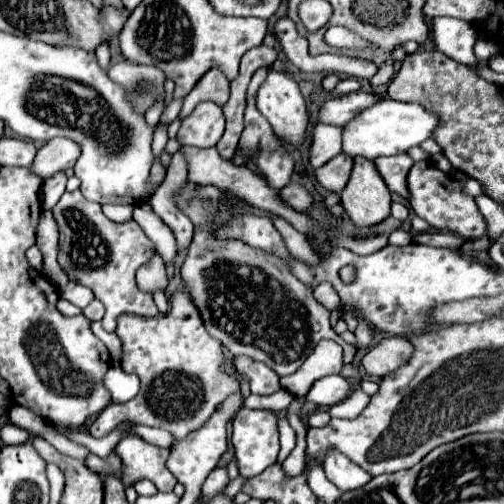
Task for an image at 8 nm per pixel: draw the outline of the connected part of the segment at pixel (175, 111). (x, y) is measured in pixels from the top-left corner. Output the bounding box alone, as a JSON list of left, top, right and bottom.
[159,99,183,127]

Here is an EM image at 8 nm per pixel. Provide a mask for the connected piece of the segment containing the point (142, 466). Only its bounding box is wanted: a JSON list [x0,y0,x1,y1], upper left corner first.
[115,437,177,491]

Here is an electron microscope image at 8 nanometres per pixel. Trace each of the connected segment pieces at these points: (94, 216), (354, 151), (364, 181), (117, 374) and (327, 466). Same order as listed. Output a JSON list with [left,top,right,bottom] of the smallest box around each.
[[53,191,159,331],[343,99,439,159],[341,161,391,227],[105,363,139,403],[323,449,371,491]]

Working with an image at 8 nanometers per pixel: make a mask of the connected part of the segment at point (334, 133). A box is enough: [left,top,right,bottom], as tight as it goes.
[309,125,341,169]

